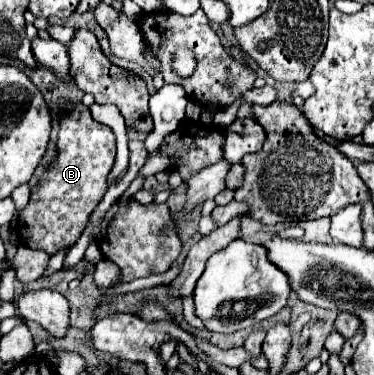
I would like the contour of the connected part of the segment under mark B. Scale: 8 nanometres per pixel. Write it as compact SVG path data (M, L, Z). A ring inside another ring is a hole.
M66 100L60 104L60 132L56 138L56 152L44 176L32 190L30 202L18 212L16 232L20 242L32 250L44 250L48 256L72 248L88 226L90 214L108 190L108 174L114 166L114 158L114 132L108 126L96 122L90 110L80 102Z

